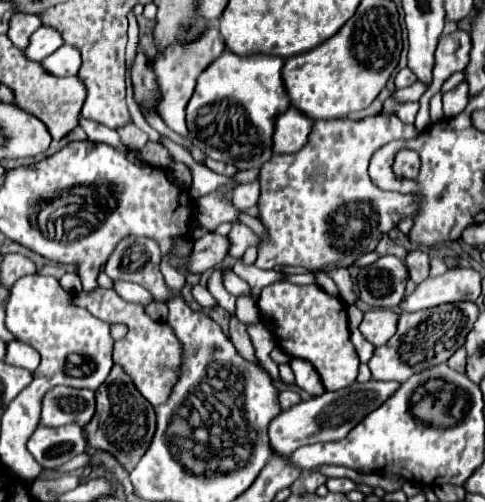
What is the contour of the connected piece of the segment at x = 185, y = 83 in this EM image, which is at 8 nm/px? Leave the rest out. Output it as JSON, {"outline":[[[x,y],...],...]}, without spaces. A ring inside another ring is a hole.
{"outline":[[[209,27],[201,39],[187,43],[187,45],[173,45],[169,49],[165,49],[161,55],[157,55],[153,59],[153,69],[161,87],[161,103],[159,103],[159,113],[161,119],[167,123],[167,127],[171,131],[175,131],[181,137],[189,137],[189,129],[185,123],[185,107],[195,91],[195,83],[197,83],[197,75],[209,67],[209,63],[213,63],[221,53],[225,51],[225,41],[219,33],[217,27]]]}

